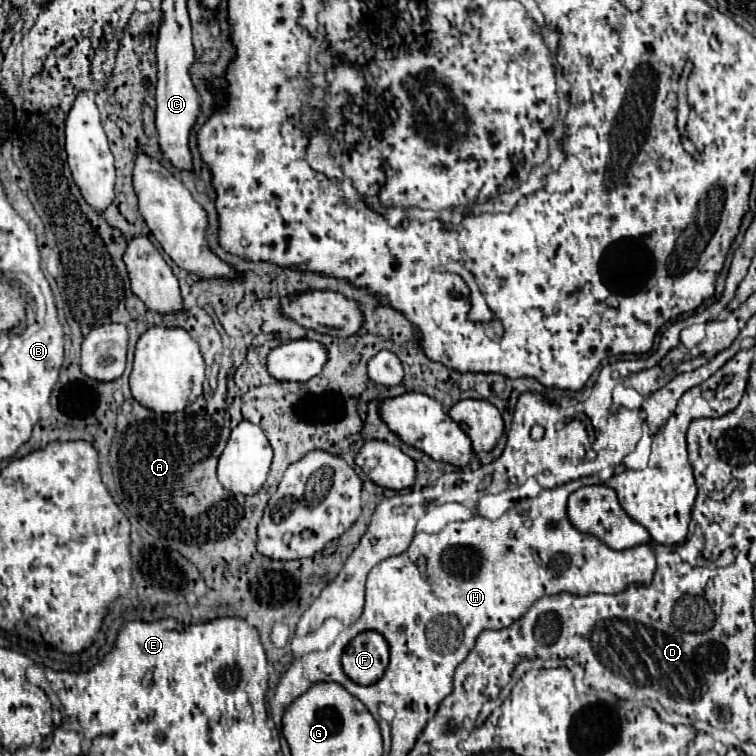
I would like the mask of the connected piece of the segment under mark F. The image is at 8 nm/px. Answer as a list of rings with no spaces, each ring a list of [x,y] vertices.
[[[378,631],[358,633],[344,649],[344,673],[358,685],[376,683],[388,667],[388,641]]]

